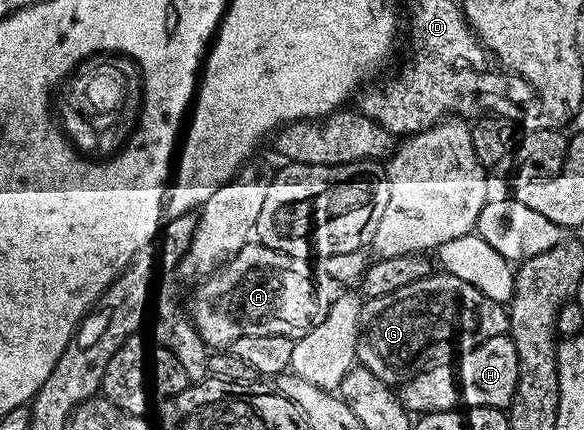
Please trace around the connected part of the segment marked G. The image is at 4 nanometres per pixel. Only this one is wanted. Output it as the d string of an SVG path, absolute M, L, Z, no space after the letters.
M431 274L424 277L420 282L412 282L412 286L404 286L400 290L396 290L392 294L384 294L383 296L371 296L363 303L362 306L362 324L358 327L358 355L357 363L361 367L372 370L372 374L376 374L376 378L380 378L387 386L401 386L407 380L411 380L418 372L425 372L435 362L441 361L449 352L464 353L472 350L476 346L480 346L480 342L488 342L488 338L496 338L497 336L505 336L510 331L510 313L503 305L492 302L492 298L488 298L488 294L480 294L480 290L476 290L476 286L468 286L468 282L460 282L460 278L455 276L447 276L445 274Z

